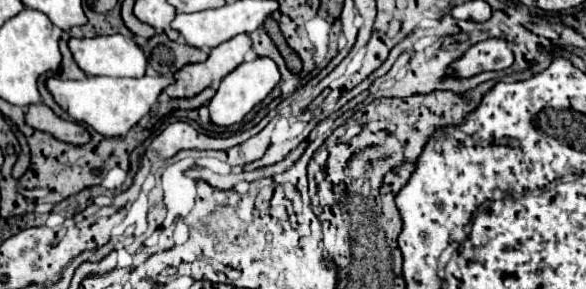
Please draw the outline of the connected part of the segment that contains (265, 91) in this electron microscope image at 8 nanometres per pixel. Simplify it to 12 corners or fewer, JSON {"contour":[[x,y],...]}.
{"contour":[[274,60],[240,64],[208,104],[212,122],[232,126],[280,82]]}

